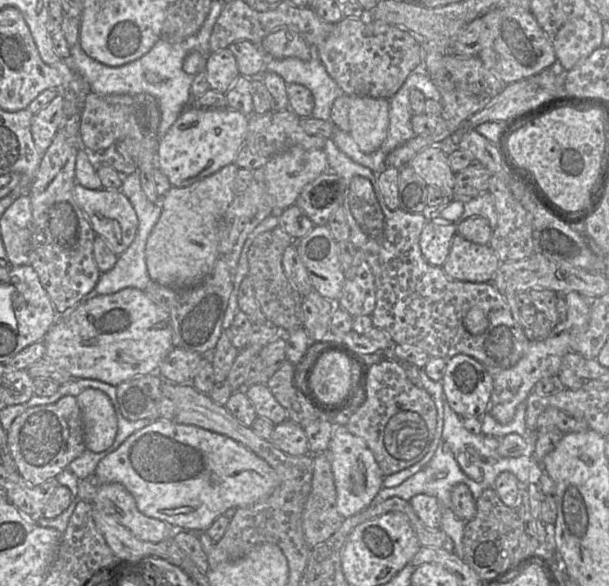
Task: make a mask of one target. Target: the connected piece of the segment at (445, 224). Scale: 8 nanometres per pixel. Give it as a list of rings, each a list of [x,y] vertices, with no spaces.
[[[433,218],[423,228],[420,248],[425,260],[433,266],[441,267],[446,261],[453,237],[457,234],[457,223],[441,218]]]

